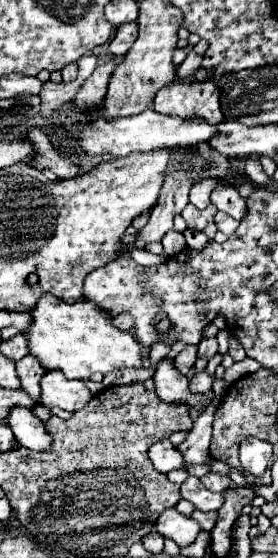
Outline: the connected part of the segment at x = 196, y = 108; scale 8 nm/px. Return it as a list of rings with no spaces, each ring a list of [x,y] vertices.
[[[175,79],[173,83],[157,91],[153,109],[157,113],[177,115],[177,117],[199,115],[207,119],[211,125],[219,125],[223,121],[219,95],[221,95],[219,87],[211,81],[187,83]]]

